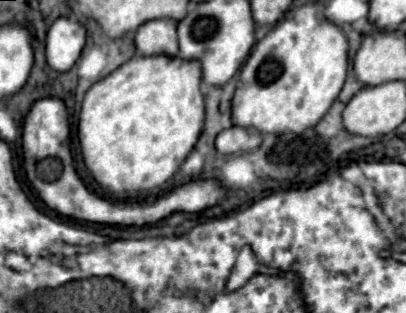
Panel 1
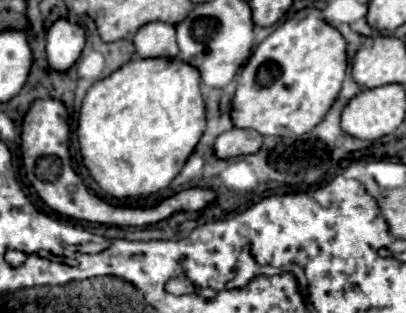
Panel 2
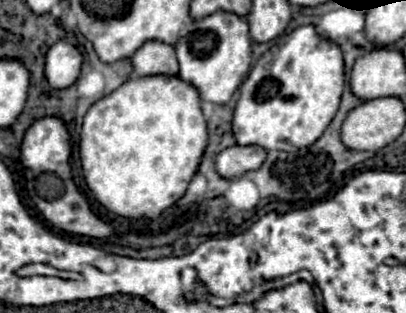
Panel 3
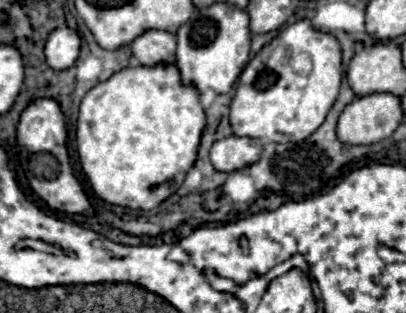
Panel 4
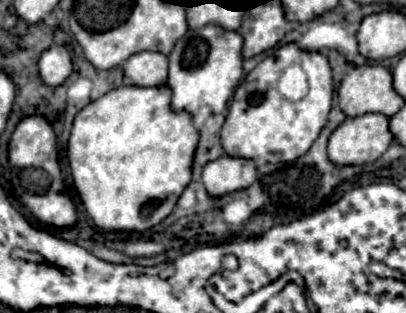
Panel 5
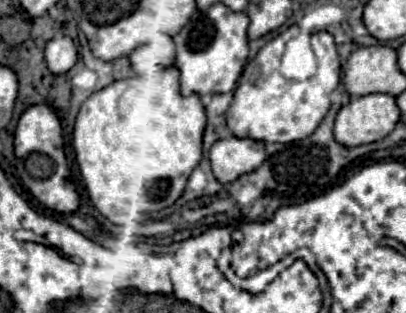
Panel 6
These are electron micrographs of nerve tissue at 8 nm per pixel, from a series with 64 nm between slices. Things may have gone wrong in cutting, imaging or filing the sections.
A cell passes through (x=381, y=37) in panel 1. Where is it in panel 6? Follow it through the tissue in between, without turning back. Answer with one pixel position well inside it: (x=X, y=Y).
(x=372, y=69)

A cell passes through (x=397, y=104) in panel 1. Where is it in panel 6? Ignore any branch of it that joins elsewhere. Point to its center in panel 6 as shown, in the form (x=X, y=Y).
(x=368, y=119)

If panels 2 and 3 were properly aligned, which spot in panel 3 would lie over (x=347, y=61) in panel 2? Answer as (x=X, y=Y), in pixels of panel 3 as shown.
(x=347, y=70)

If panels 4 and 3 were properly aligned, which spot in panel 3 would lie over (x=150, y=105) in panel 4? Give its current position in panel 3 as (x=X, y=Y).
(x=152, y=121)

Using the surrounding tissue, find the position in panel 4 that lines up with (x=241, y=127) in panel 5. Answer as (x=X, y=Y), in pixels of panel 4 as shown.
(x=248, y=110)

